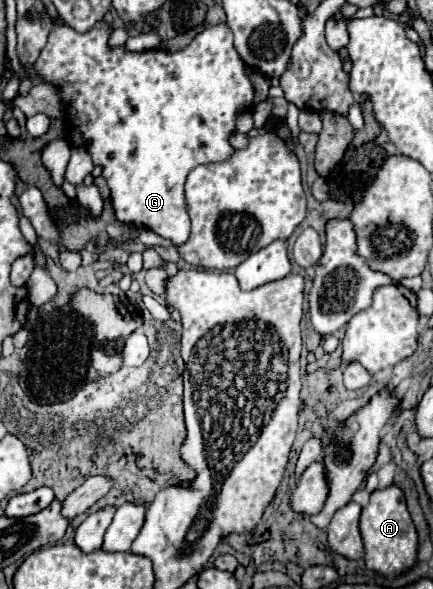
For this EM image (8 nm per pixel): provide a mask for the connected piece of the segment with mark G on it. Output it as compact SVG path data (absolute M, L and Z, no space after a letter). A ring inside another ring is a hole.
M56 17L52 19L48 43L40 51L34 69L42 79L58 89L66 117L64 139L70 145L86 147L92 163L102 167L102 177L110 187L116 219L124 225L134 225L136 229L150 229L180 247L190 235L190 219L184 203L186 177L198 165L220 163L232 157L234 147L230 145L230 137L236 131L238 113L246 113L254 105L254 87L238 51L234 49L228 23L204 29L188 47L174 53L166 49L138 53L128 51L124 45L110 47L110 35L112 25L106 21L96 23L92 31L78 33L72 31L62 17Z

